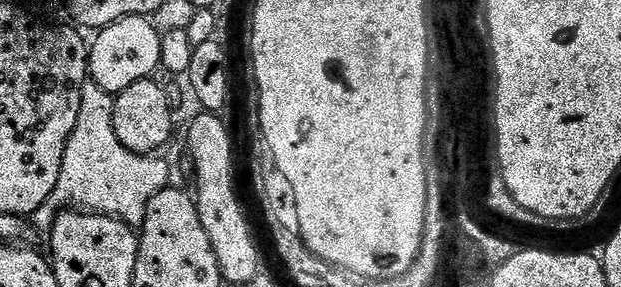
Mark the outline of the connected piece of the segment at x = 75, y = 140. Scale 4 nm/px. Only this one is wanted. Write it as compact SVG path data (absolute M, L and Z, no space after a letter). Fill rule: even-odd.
M88 81L83 87L81 113L77 113L77 125L65 145L65 157L61 161L61 177L57 181L53 193L45 201L45 205L41 205L41 209L37 209L34 215L30 216L30 226L32 223L37 230L43 231L43 233L50 232L59 212L64 208L82 209L84 212L100 215L113 215L116 219L132 225L142 225L145 221L145 211L149 209L149 201L153 201L153 197L157 193L161 193L169 186L170 179L167 178L170 177L171 171L167 168L165 160L155 159L159 157L154 154L138 155L125 149L125 145L121 145L121 141L117 141L117 133L113 129L114 112L113 95L106 92L105 89L101 89L100 85Z

